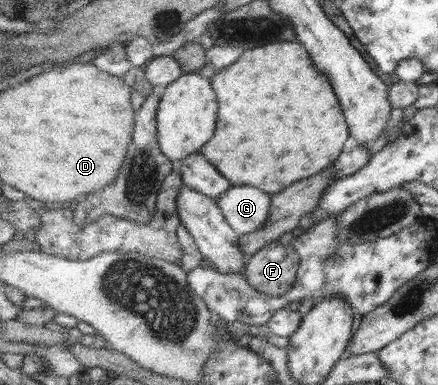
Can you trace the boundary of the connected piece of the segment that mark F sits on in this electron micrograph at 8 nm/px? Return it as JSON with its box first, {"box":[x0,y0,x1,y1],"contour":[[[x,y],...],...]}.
{"box":[245,242,300,297],"contour":[[[272,242],[247,261],[245,276],[257,291],[277,297],[294,287],[299,269],[300,255],[294,246]]]}

